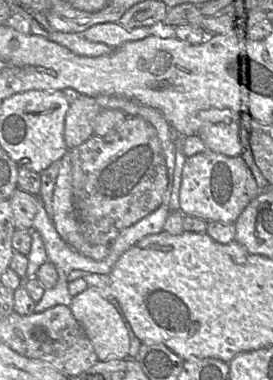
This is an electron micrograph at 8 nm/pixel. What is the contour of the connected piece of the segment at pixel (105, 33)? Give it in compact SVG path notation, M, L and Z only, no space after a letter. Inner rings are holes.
M115 22L94 25L81 32L81 38L89 42L105 44L112 49L148 36L151 36L150 27L127 30Z

